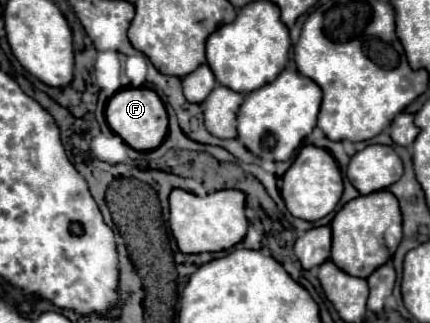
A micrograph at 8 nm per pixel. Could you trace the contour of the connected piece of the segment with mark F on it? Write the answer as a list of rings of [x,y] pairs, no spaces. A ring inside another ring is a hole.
[[[121,88],[105,108],[105,118],[111,130],[125,140],[133,150],[147,152],[157,148],[167,134],[167,110],[161,98],[149,88]]]

